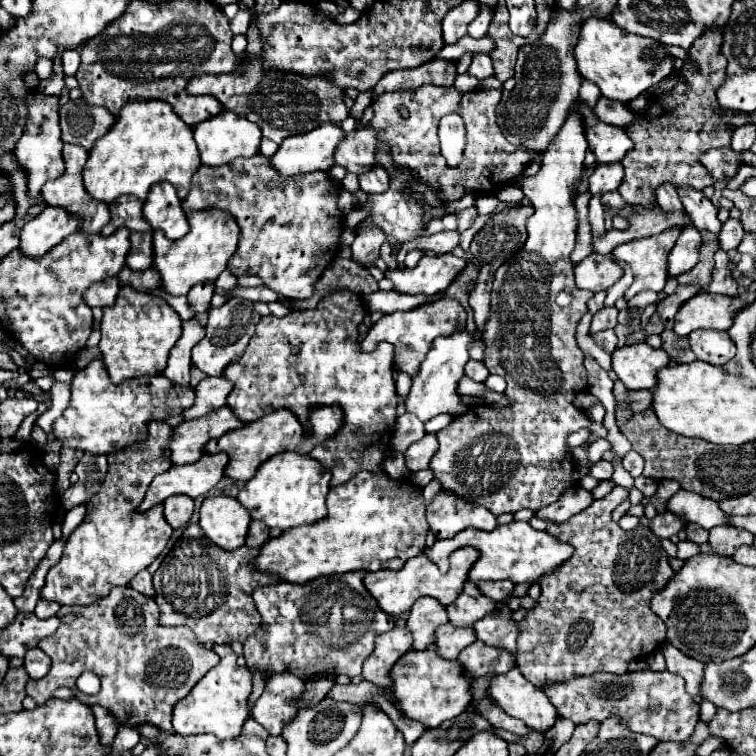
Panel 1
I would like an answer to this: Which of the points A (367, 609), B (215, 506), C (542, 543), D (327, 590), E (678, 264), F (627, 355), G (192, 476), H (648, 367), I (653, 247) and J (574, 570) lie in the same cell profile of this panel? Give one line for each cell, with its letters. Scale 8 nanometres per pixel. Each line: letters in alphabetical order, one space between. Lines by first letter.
A D
B
C
E
F H
G
I
J

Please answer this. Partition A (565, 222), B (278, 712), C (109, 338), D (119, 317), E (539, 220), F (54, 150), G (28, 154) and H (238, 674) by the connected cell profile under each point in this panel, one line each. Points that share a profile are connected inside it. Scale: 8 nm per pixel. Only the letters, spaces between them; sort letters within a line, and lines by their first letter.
A E
B
C D
F G
H

